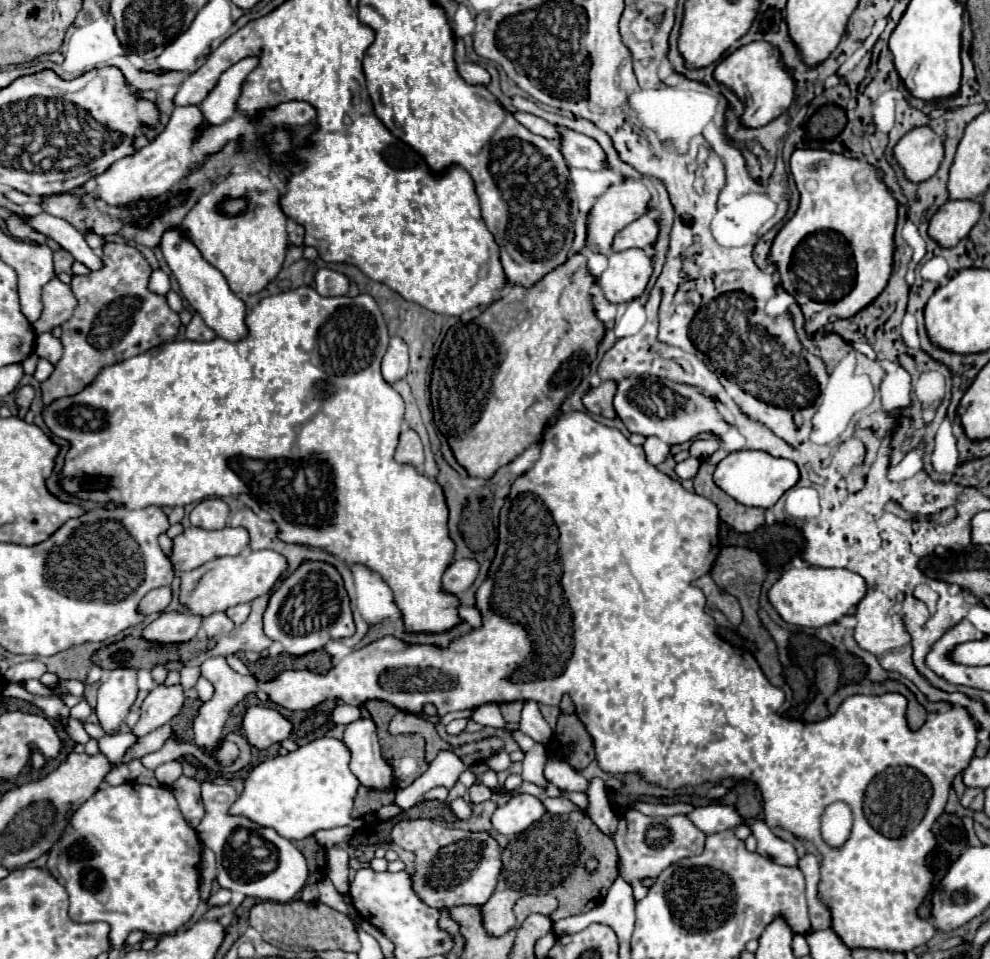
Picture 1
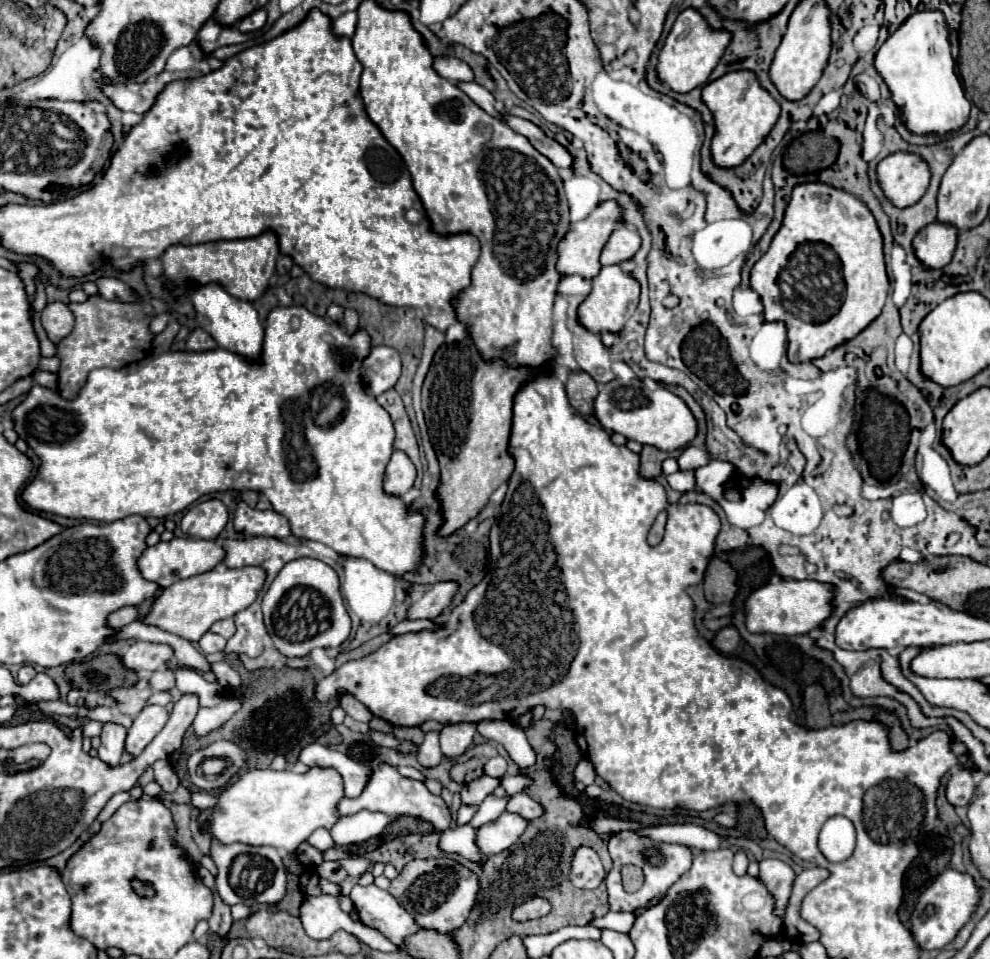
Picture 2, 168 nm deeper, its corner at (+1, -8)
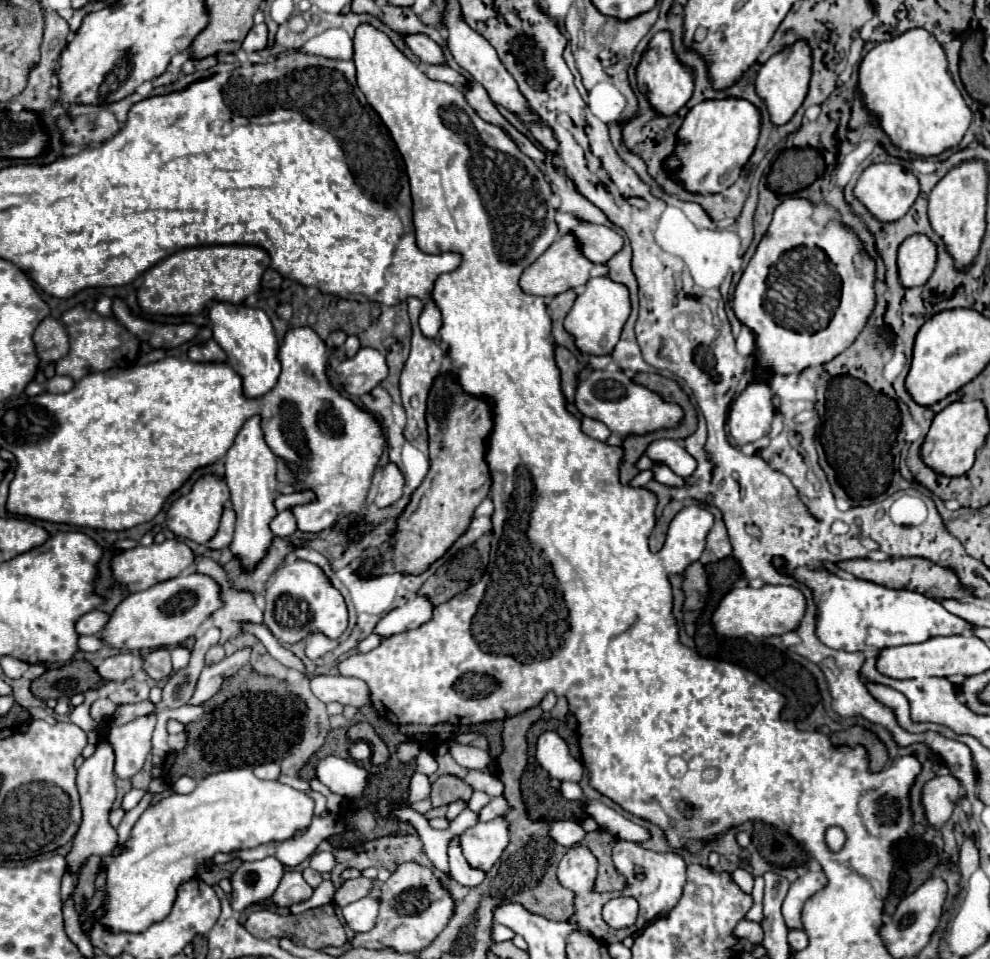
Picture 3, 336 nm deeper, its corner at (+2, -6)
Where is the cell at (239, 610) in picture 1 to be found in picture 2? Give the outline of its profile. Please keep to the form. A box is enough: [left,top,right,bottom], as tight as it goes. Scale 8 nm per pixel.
[211,618,235,640]

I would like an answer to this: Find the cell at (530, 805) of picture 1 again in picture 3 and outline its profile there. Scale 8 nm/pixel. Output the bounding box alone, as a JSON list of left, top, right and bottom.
[460,818,508,872]

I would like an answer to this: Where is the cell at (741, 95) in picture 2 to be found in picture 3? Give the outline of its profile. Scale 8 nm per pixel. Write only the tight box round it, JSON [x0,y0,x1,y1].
[664,98,760,194]

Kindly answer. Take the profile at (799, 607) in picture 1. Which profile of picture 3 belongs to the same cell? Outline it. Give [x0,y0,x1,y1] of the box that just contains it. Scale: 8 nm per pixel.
[712,580,806,638]

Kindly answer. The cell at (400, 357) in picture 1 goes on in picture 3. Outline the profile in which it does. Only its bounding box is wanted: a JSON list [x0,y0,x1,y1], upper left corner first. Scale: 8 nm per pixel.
[336,348,388,396]

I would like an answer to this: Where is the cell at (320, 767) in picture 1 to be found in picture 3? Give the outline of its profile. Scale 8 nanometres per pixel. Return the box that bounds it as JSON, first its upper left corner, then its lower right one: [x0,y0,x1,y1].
[98,768,314,934]

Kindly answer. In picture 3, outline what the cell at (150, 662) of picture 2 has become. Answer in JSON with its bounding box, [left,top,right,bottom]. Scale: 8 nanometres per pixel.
[96,652,142,682]

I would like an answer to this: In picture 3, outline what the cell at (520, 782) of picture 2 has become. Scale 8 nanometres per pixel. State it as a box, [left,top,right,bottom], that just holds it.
[464,770,504,796]

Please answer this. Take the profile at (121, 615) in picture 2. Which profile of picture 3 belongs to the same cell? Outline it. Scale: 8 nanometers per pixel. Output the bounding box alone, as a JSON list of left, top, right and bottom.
[76,610,108,636]

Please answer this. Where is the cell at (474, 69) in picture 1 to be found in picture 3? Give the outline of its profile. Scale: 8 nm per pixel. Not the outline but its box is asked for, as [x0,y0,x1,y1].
[406,34,446,64]

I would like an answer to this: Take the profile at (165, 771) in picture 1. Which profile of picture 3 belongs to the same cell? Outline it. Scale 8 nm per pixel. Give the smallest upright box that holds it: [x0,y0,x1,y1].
[122,790,144,812]

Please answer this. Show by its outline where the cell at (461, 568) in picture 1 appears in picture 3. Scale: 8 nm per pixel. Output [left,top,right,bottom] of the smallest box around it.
[374,595,432,640]

